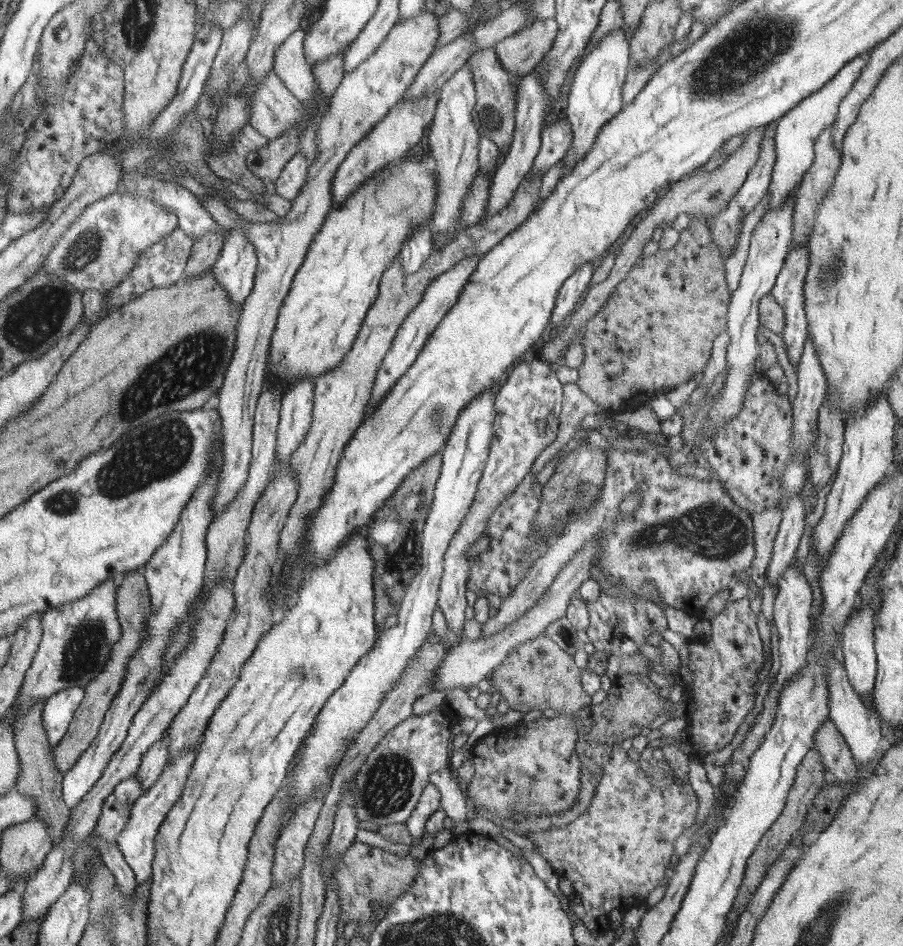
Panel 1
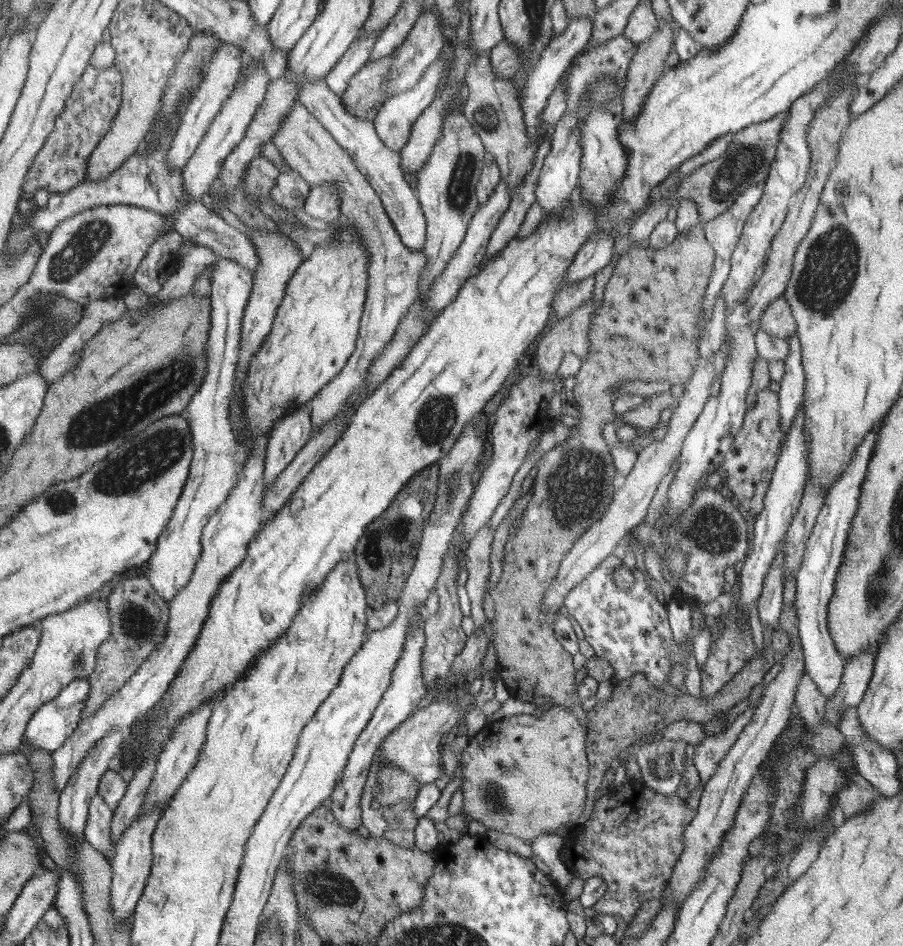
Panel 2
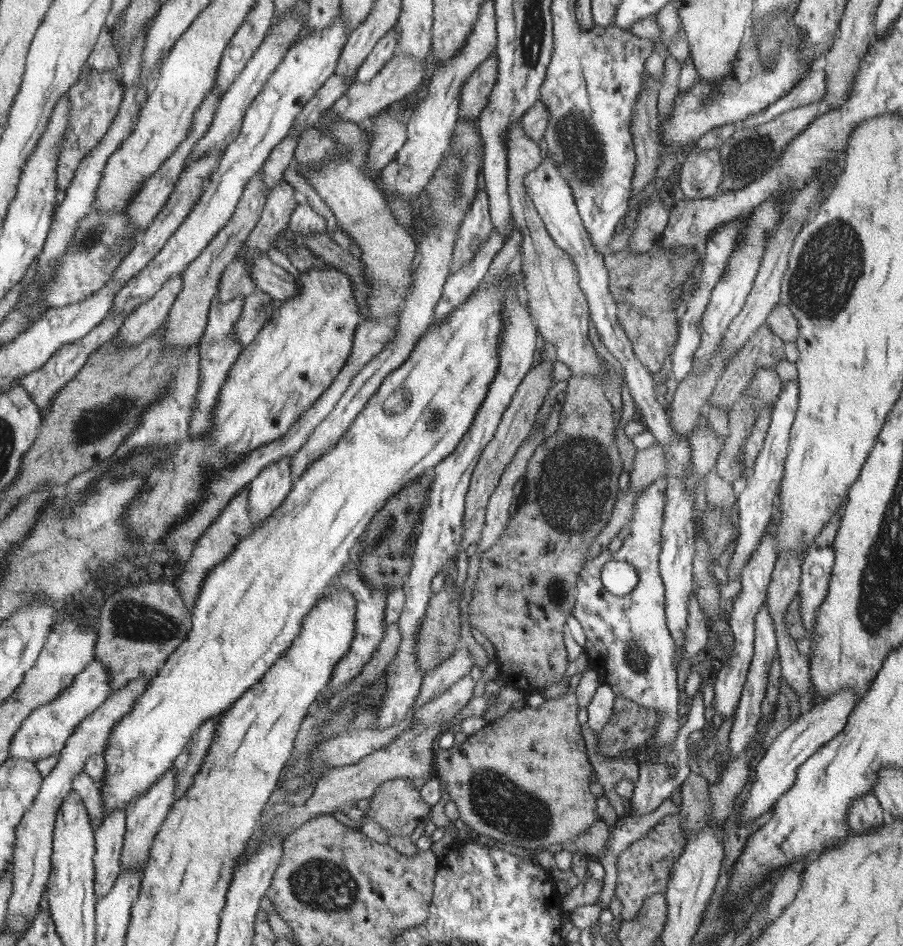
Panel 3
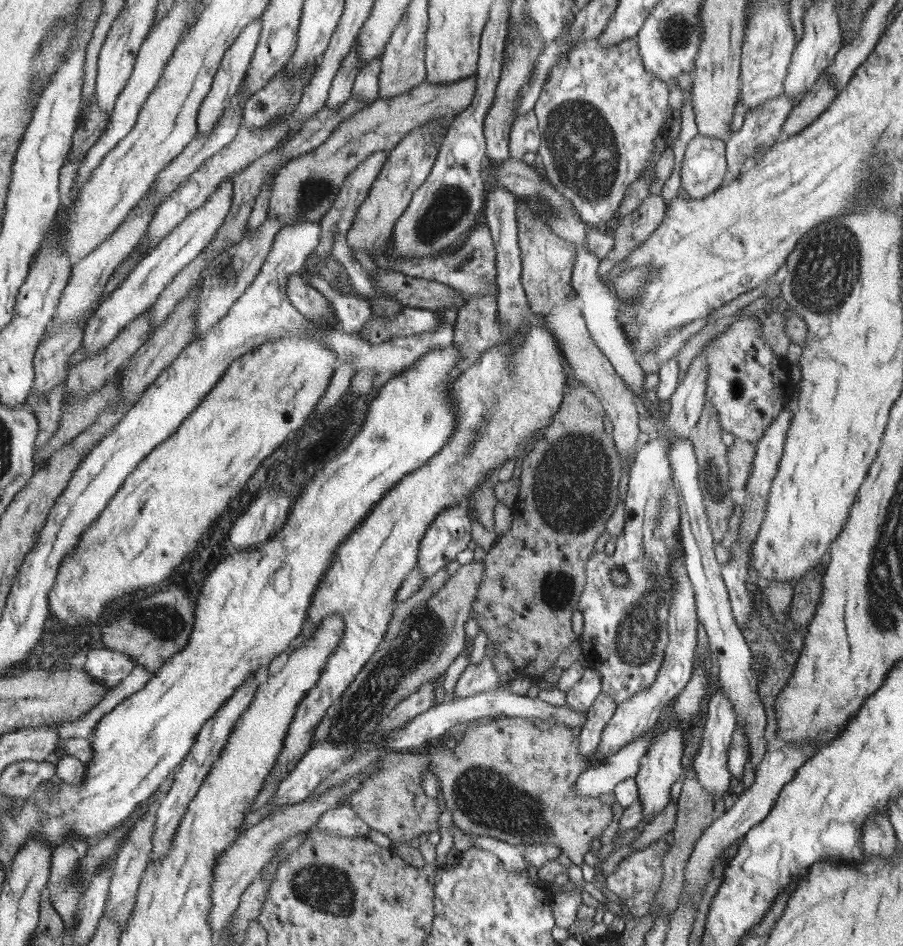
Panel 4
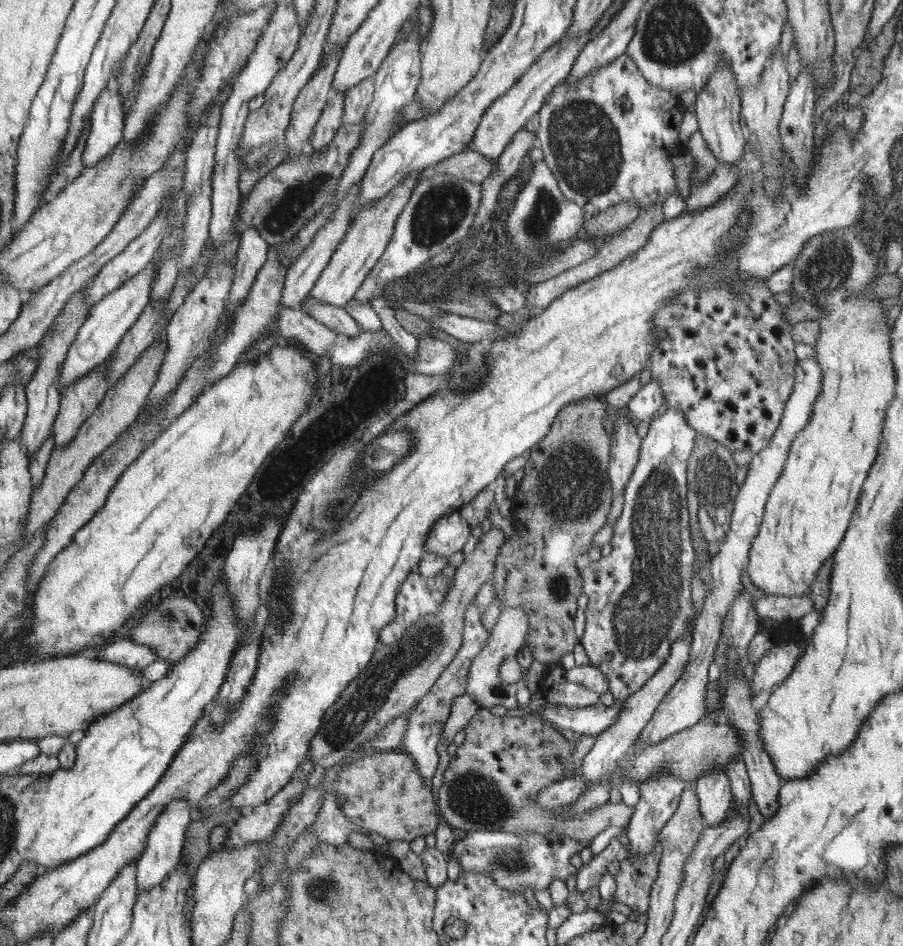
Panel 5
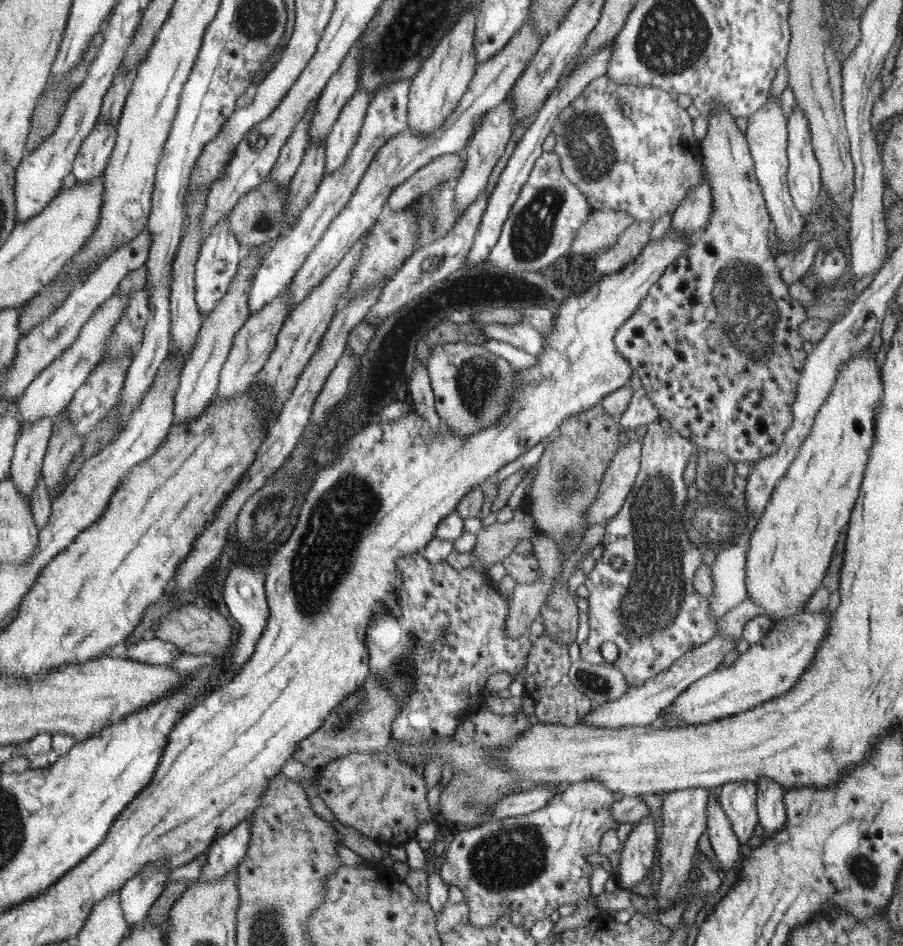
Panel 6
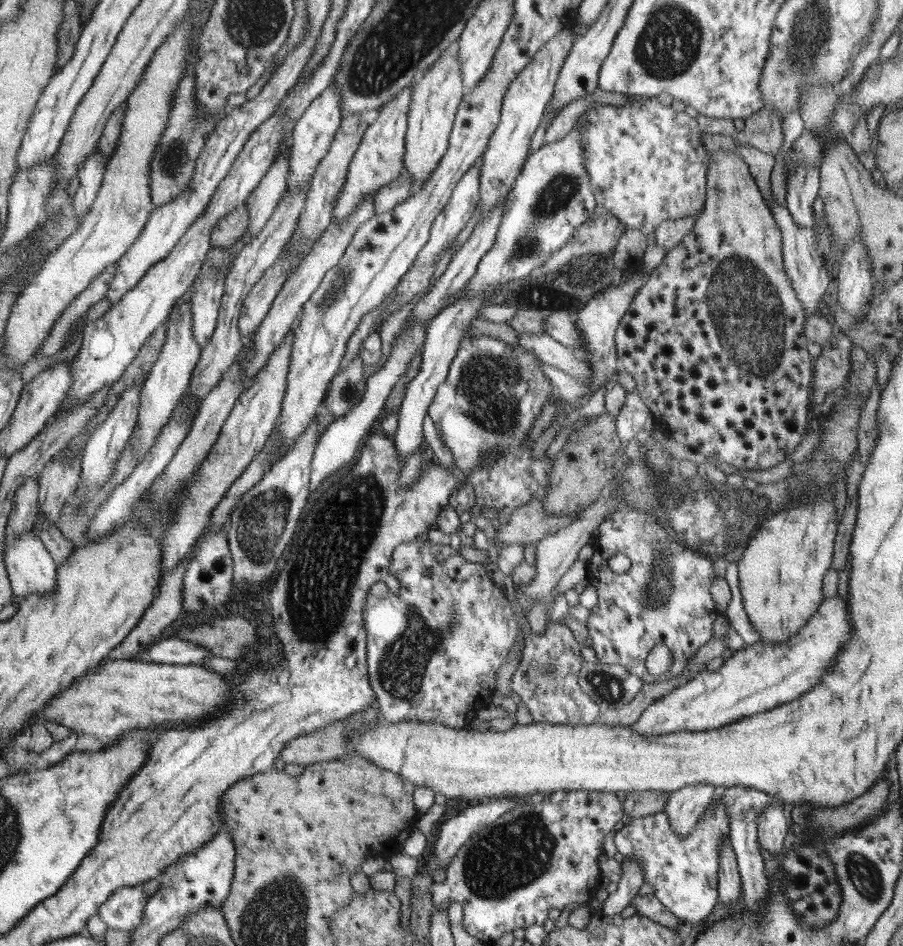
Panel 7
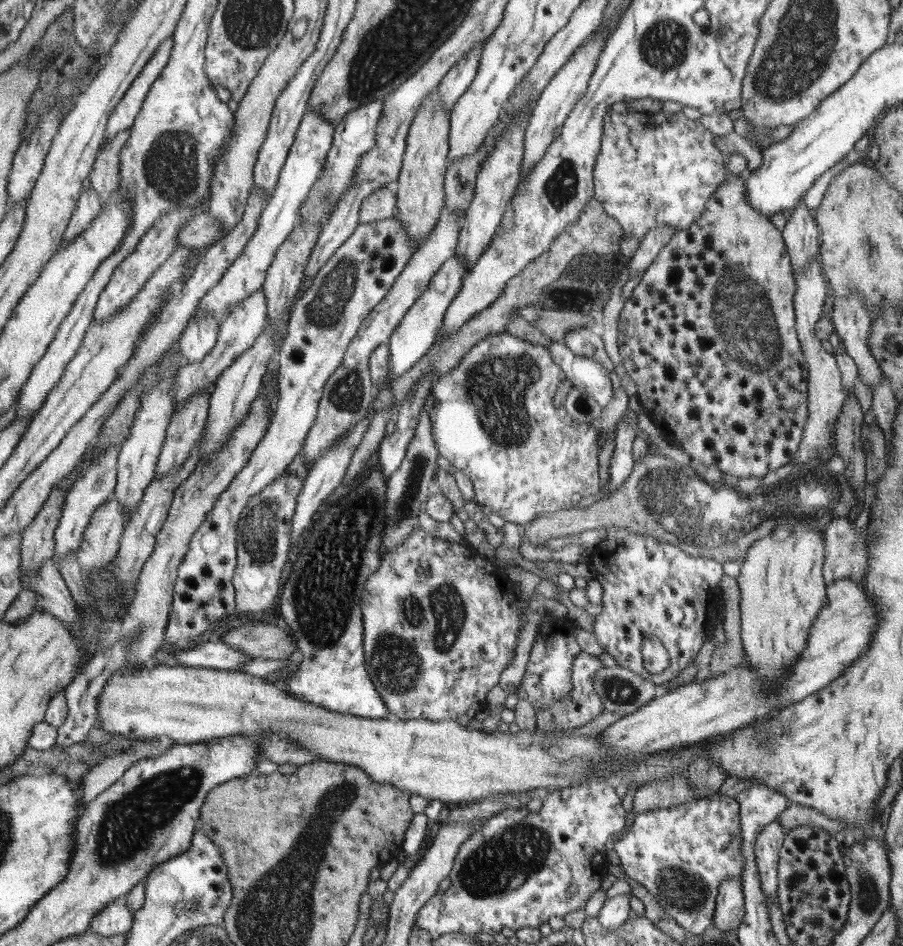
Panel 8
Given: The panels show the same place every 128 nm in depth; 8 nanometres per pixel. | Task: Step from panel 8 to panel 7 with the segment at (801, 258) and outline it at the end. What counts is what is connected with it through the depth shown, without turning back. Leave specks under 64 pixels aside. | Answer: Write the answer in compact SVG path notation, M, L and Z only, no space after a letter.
M797 166L787 181L786 208L798 227L814 225L814 199L818 196L820 172L818 166Z

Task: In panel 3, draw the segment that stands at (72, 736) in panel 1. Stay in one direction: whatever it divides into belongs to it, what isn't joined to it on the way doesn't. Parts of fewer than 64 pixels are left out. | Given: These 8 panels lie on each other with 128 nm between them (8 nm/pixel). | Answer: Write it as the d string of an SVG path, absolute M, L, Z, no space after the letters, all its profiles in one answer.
M140 584L122 588L104 602L94 651L95 659L109 670L114 691L134 678L157 674L167 658L187 641L192 627L191 615L178 591L170 584Z

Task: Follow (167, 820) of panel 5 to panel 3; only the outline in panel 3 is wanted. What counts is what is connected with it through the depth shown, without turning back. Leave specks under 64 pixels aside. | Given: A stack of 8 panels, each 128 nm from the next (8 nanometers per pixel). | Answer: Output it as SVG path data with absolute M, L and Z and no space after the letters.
M216 717L207 719L201 727L196 730L193 741L189 744L189 755L187 761L179 768L178 781L175 784L175 800L180 800L191 787L194 777L199 773L203 758L208 754L210 746L217 736Z

